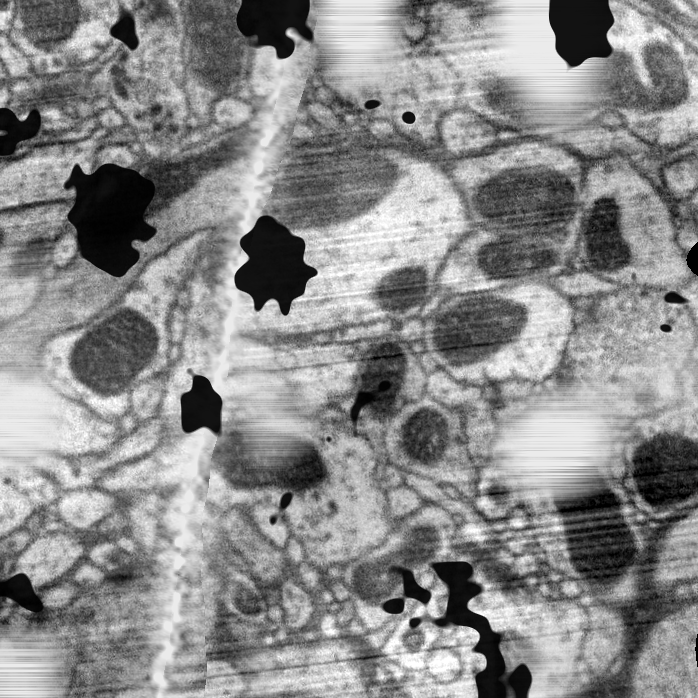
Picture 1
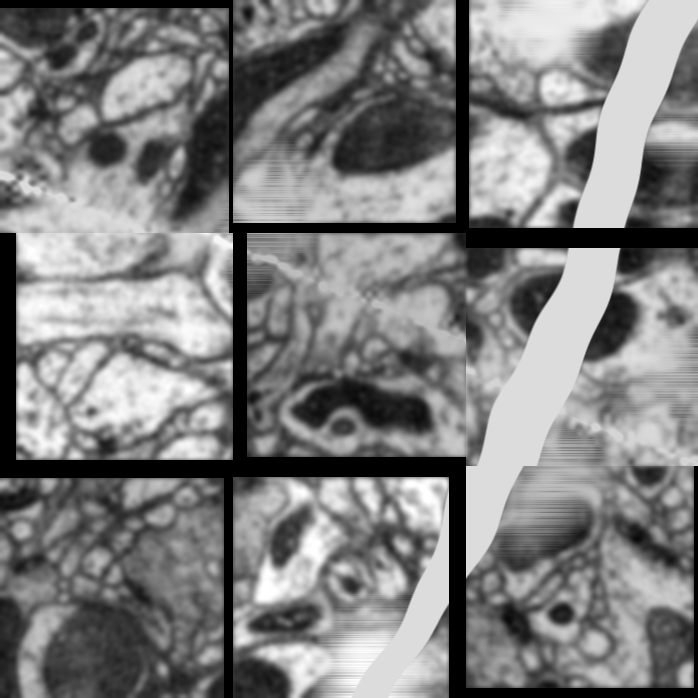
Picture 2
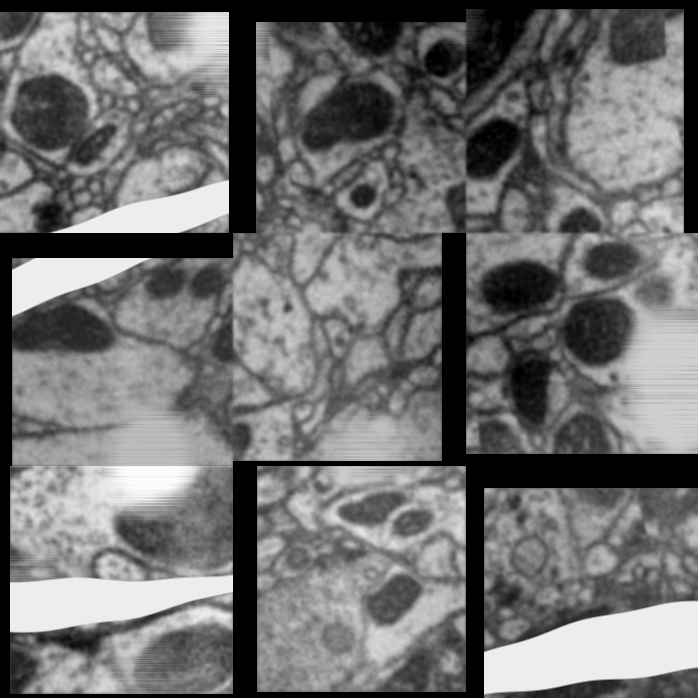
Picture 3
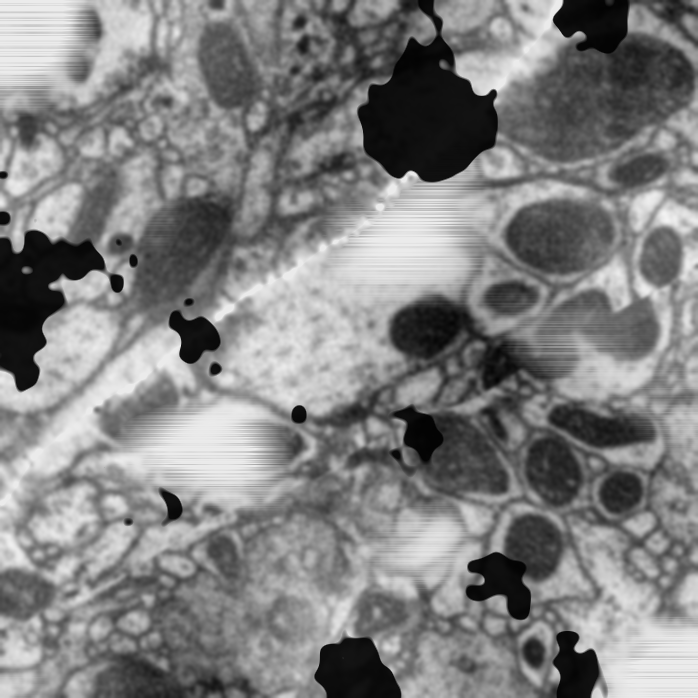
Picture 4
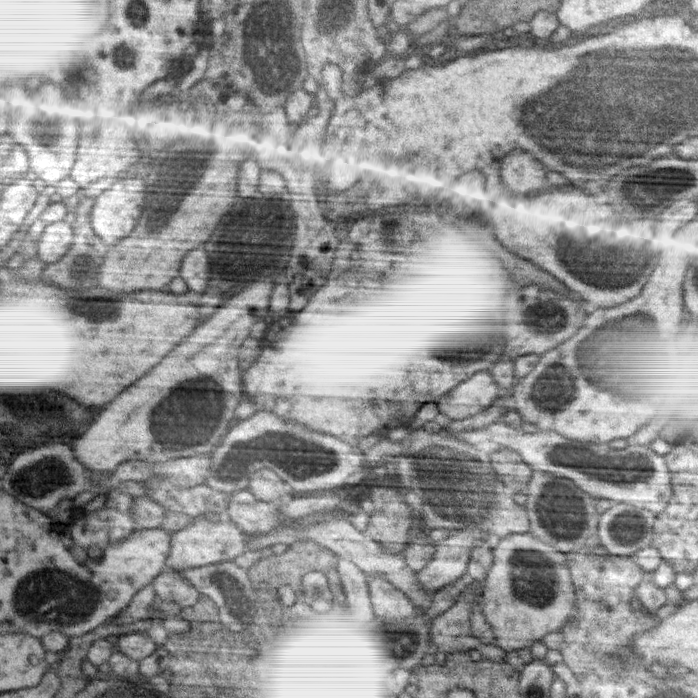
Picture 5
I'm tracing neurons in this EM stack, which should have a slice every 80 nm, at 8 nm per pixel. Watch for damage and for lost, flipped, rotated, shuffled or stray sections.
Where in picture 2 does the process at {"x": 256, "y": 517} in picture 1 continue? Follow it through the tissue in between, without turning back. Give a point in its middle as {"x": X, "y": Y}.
{"x": 370, "y": 493}

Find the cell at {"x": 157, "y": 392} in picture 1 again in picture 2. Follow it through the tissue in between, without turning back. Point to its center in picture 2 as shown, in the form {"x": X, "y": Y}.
{"x": 278, "y": 320}

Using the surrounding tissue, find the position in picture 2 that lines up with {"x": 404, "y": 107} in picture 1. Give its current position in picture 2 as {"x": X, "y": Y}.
{"x": 505, "y": 62}

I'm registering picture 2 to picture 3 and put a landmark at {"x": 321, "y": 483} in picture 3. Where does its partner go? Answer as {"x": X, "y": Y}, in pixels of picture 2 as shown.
{"x": 269, "y": 374}

